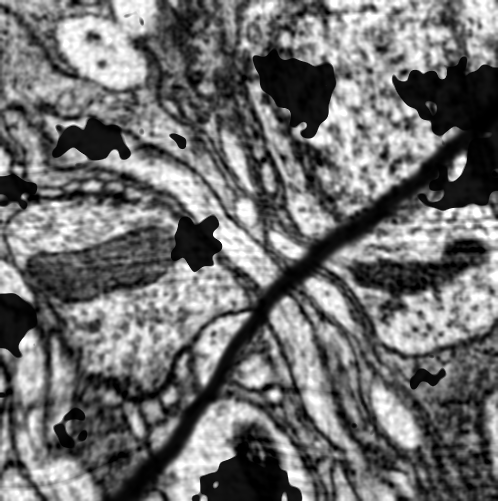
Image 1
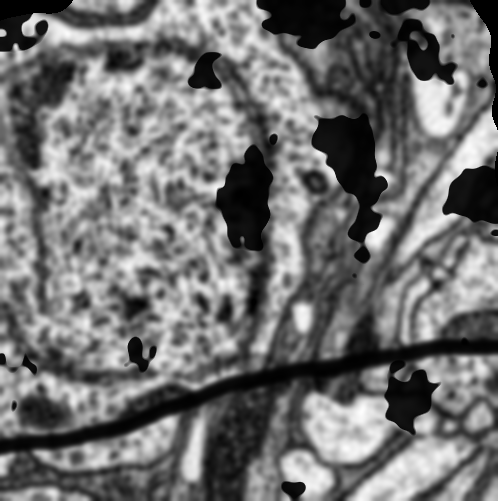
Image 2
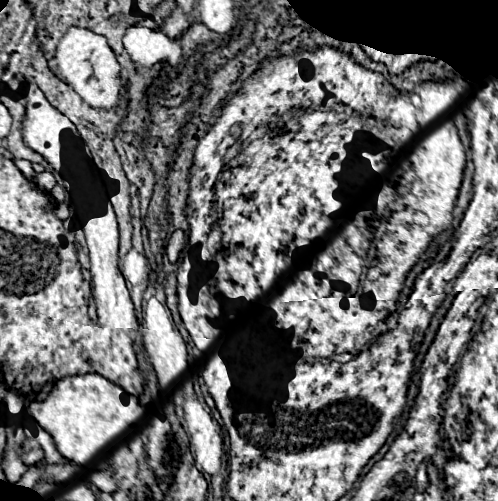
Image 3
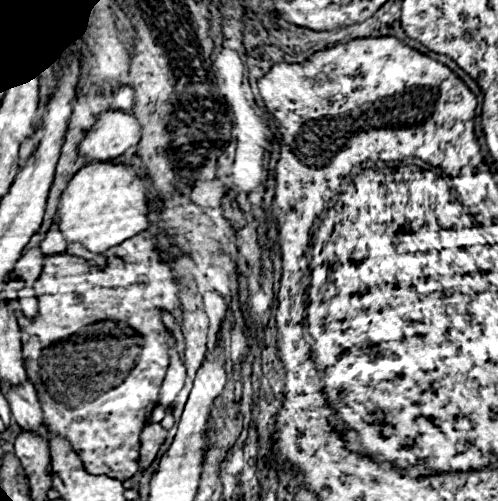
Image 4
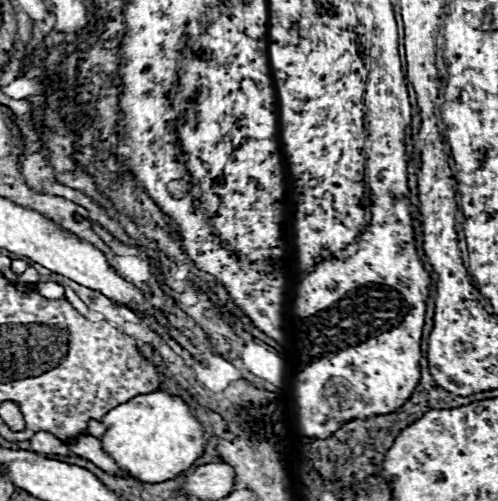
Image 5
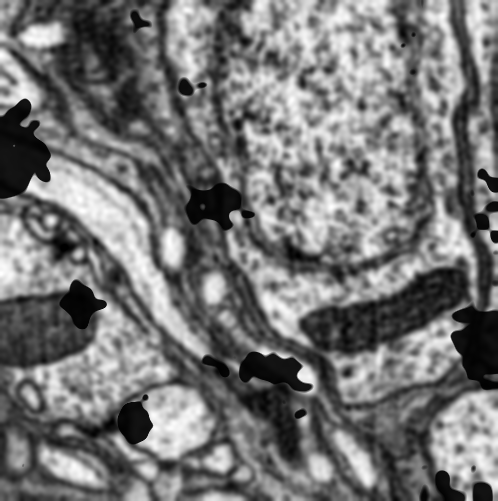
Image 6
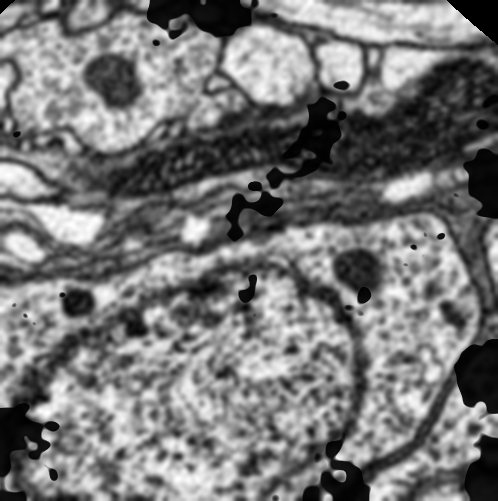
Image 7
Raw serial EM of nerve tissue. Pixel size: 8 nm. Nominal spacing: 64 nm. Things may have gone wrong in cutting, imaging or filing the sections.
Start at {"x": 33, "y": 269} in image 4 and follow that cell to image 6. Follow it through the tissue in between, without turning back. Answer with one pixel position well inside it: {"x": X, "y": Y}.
{"x": 65, "y": 429}

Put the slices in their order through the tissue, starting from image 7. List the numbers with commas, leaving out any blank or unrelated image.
7, 2, 4, 5, 6, 3, 1

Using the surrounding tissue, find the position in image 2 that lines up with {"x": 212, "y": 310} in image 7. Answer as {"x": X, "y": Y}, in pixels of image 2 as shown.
{"x": 234, "y": 275}

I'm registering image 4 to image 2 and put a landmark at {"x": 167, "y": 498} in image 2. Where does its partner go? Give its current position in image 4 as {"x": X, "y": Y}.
{"x": 235, "y": 32}

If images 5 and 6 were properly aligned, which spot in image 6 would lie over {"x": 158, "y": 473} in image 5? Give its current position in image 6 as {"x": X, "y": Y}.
{"x": 169, "y": 456}

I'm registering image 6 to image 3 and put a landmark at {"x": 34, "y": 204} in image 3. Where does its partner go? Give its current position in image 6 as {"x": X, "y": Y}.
{"x": 52, "y": 254}

